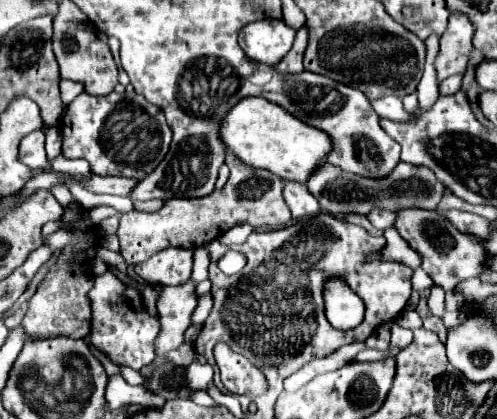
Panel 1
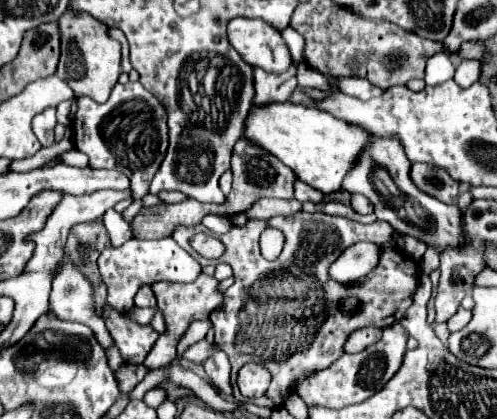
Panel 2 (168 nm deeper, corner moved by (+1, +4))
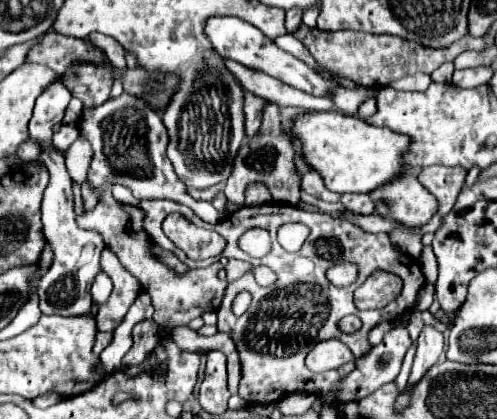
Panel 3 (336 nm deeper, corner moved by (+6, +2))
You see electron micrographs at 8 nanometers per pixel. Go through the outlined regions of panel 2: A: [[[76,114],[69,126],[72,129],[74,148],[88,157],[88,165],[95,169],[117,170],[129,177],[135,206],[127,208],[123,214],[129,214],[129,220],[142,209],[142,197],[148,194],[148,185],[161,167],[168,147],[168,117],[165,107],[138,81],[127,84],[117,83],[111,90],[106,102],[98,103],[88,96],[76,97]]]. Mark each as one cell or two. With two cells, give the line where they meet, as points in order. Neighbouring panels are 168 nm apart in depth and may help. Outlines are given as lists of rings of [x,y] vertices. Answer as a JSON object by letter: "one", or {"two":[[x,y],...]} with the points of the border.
{"A":"one"}

